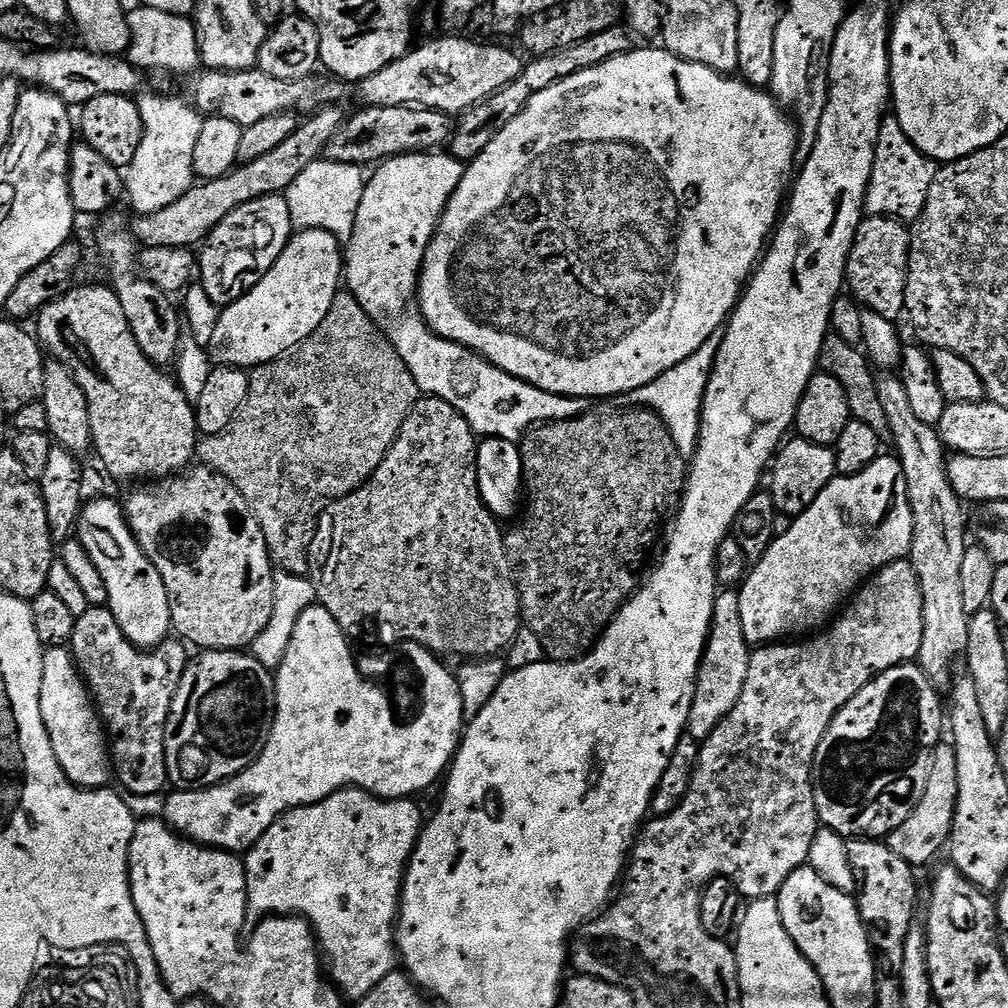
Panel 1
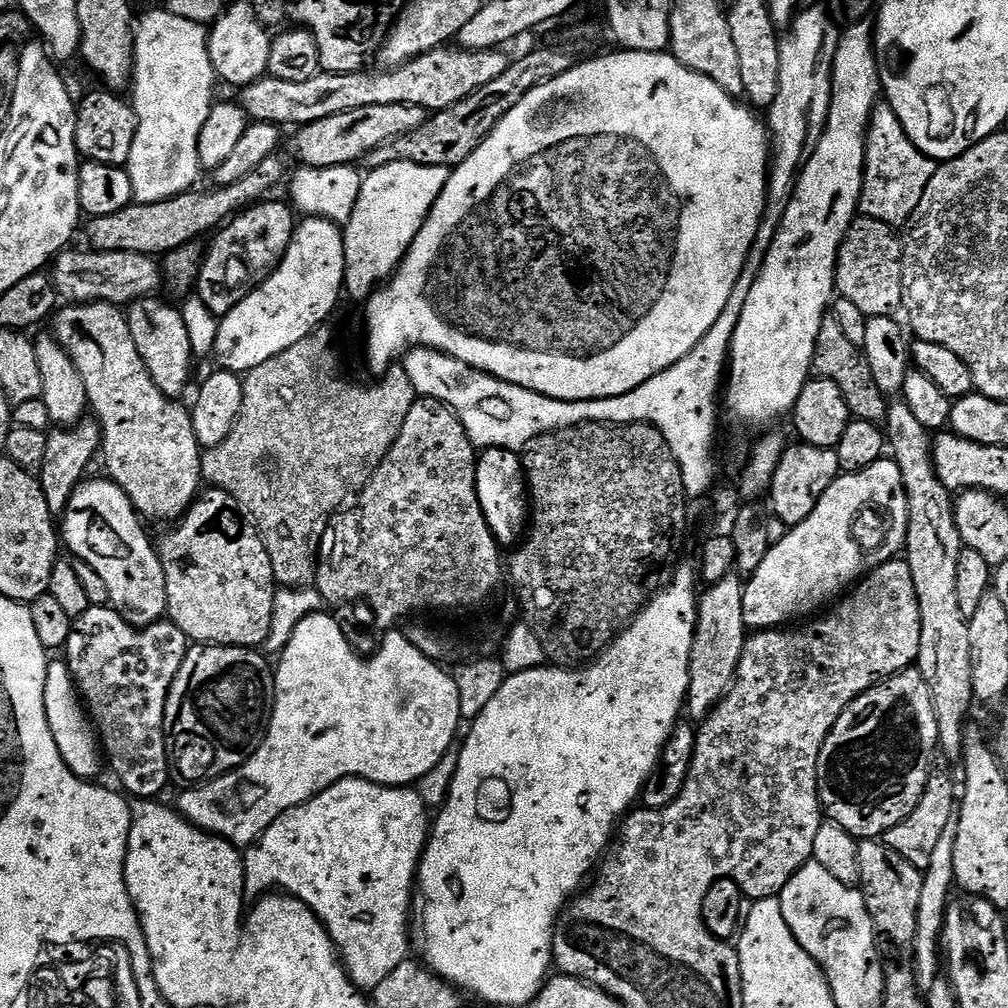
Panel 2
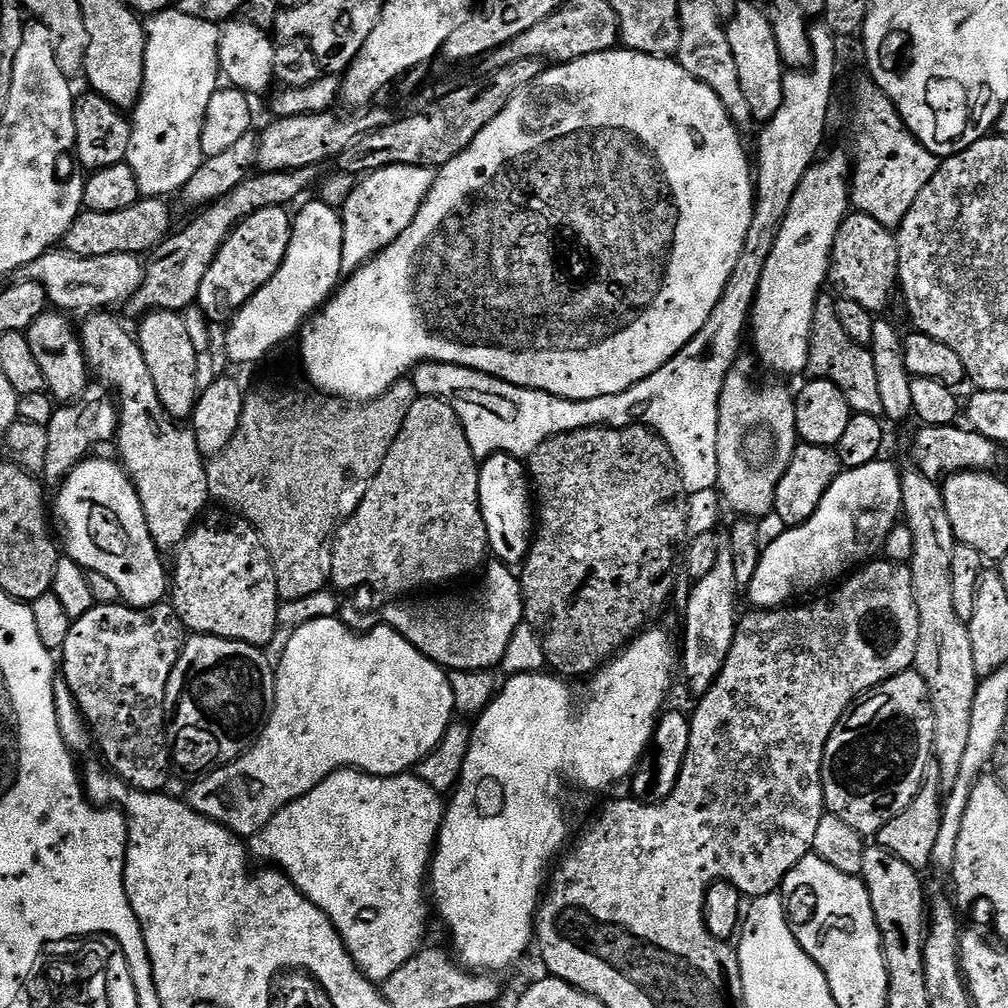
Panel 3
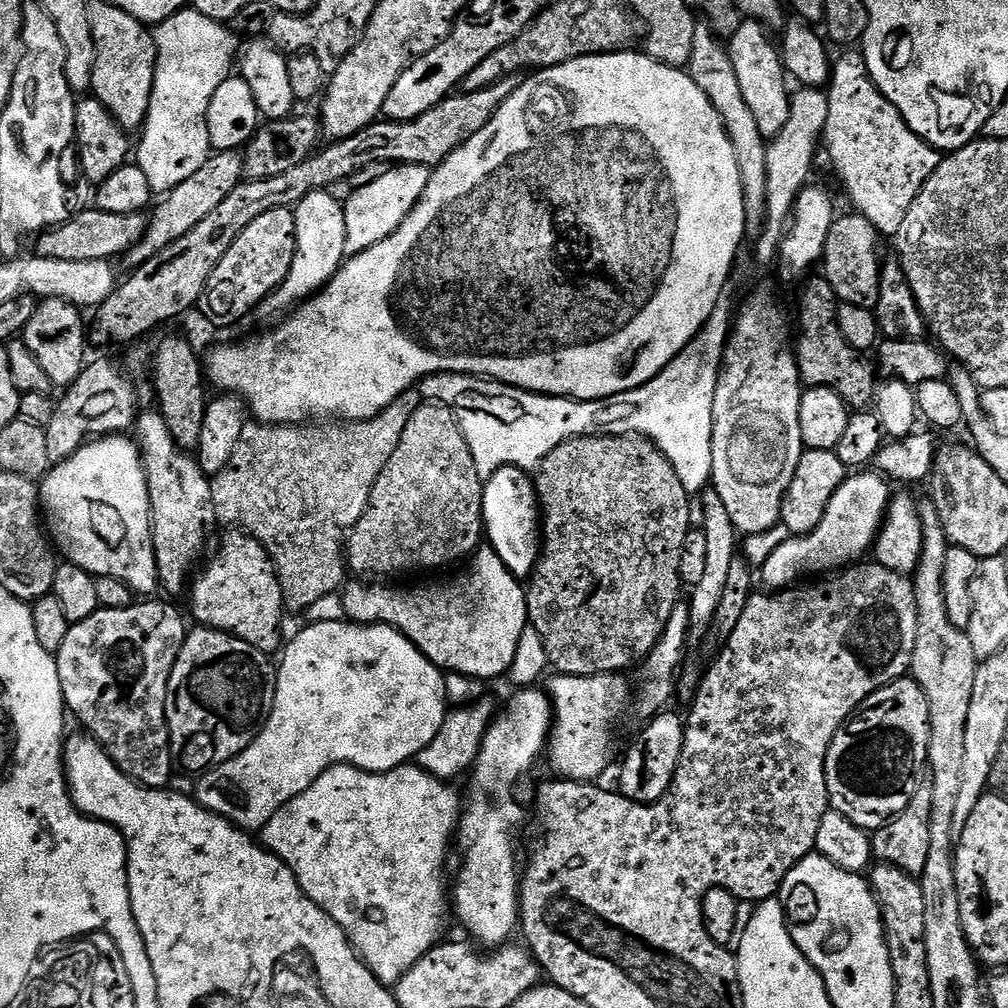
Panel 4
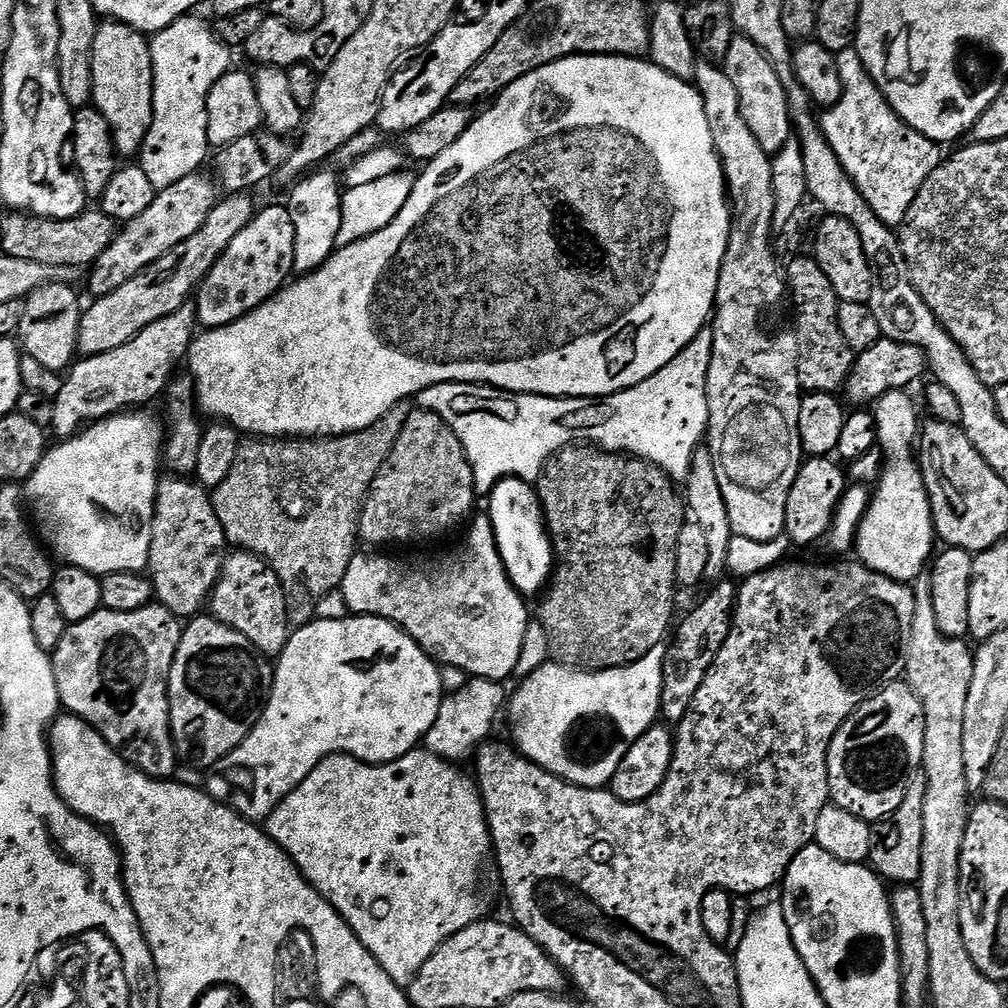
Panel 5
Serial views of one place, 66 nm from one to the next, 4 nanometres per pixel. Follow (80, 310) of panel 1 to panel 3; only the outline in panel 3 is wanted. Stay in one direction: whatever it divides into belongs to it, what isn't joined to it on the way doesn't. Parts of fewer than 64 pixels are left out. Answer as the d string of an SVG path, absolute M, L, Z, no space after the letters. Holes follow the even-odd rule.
M108 310L93 312L87 317L84 325L79 325L80 345L84 348L84 359L93 373L96 372L114 389L118 397L118 427L114 444L120 447L119 463L136 485L136 493L142 502L142 510L146 514L146 526L150 530L152 540L161 553L172 554L179 548L183 540L201 519L202 513L209 507L208 470L205 457L200 455L196 445L196 434L191 427L177 422L166 414L162 402L158 402L158 390L154 390L154 382L146 370L146 358L142 358L142 350L136 345L135 335L127 332Z

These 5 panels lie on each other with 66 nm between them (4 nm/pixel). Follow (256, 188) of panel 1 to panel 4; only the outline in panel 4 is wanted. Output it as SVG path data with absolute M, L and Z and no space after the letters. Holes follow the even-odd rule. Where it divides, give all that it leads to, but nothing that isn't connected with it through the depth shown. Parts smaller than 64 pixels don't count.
M89 207L89 212L77 211L65 224L58 224L35 237L35 255L52 258L62 262L94 262L95 260L111 261L112 256L123 257L136 243L144 237L148 228L148 216L134 214L106 214L99 208Z

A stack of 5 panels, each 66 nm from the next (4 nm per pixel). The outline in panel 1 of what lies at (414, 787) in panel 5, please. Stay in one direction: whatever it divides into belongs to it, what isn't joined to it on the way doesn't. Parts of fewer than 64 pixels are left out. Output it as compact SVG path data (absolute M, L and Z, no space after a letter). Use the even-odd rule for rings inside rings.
M343 788L341 792L330 794L330 798L322 802L295 808L285 816L279 816L270 826L270 830L266 830L266 834L262 834L262 838L258 838L255 846L243 857L245 873L242 879L246 885L247 919L249 916L252 922L259 922L270 916L298 916L307 920L312 926L312 931L316 933L318 947L326 961L331 983L352 1002L366 998L366 994L370 994L370 990L374 990L374 986L378 986L378 982L382 982L382 978L386 978L386 974L393 972L398 964L396 918L400 914L400 891L404 885L404 871L408 869L408 860L416 849L416 843L422 831L420 808L415 804L416 802L412 798L379 800L376 796L363 792L361 788Z

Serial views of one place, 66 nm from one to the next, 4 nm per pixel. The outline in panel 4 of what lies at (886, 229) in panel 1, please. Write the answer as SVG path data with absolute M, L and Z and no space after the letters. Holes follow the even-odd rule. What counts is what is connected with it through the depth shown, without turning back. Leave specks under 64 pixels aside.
M837 215L831 223L832 229L826 238L824 247L822 275L825 280L830 282L837 301L875 309L880 297L880 266L882 263L880 243L882 243L882 237L865 216L851 215Z

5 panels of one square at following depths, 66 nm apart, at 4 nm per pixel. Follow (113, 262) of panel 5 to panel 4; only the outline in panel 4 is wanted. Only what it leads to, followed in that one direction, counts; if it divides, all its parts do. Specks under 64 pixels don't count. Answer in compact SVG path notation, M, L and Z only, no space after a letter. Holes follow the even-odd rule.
M239 151L216 152L209 155L202 170L190 174L190 178L186 178L186 182L179 184L173 192L167 193L161 199L164 201L160 205L157 203L151 209L144 237L126 254L129 269L141 268L150 258L154 258L154 254L158 254L162 250L166 250L166 246L178 242L178 238L182 238L182 234L190 234L190 230L194 230L194 226L198 226L198 222L202 222L202 218L207 218L225 200L226 194L230 194L230 190L234 190L242 183L244 177L244 158Z

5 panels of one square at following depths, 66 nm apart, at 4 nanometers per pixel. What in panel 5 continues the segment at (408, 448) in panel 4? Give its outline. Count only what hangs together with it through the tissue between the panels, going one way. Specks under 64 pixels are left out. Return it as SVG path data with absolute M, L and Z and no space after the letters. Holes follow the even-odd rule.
M413 410L410 418L406 418L392 455L380 467L364 500L358 536L368 544L436 540L454 531L460 523L463 525L473 515L476 499L474 470L458 434L454 434L452 427L438 414Z

